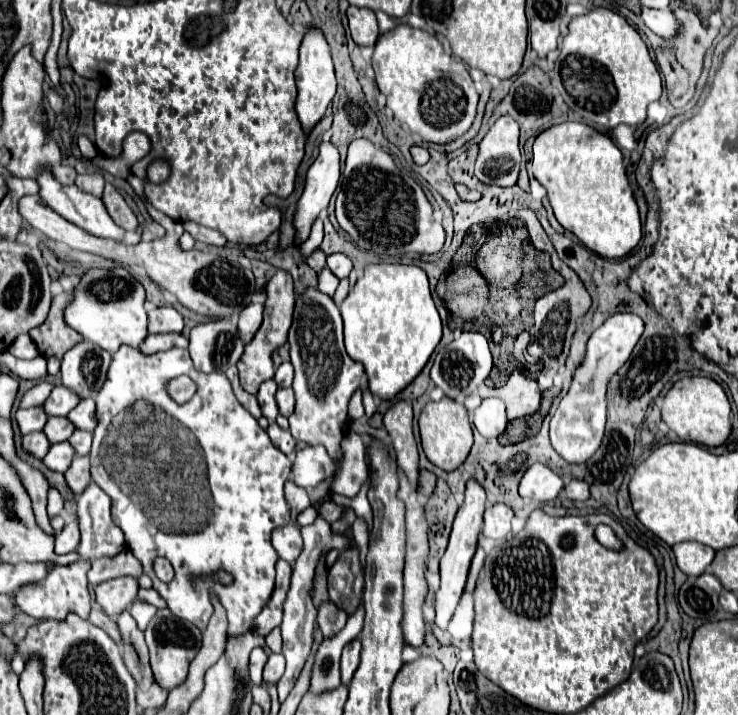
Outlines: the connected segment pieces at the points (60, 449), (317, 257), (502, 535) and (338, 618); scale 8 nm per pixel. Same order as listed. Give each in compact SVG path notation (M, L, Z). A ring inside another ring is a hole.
M58 443L58 445L50 445L50 451L44 455L42 463L50 469L50 471L60 471L64 473L70 463L74 459L74 449L70 447L70 443Z
M316 249L312 255L306 257L306 263L314 269L314 271L320 271L324 265L326 265L326 253L322 249Z
M494 505L484 513L484 535L490 539L506 539L514 511L506 505Z
M332 601L324 603L318 611L318 623L320 623L324 637L334 637L338 631L342 631L342 627L346 625L346 619L348 615L340 611Z

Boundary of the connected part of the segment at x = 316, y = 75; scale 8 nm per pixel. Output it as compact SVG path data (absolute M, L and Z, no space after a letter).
M308 27L304 33L304 39L300 43L300 63L294 71L296 85L298 85L298 99L296 99L296 113L302 123L304 133L310 133L314 125L322 119L328 103L332 101L336 93L336 77L334 77L334 65L330 57L328 43L324 39L324 33L318 27Z

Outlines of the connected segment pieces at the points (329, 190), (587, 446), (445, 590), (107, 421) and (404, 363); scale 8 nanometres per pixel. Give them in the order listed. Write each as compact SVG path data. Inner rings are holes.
M320 143L320 153L316 161L310 165L306 175L304 193L298 201L298 209L294 215L296 227L296 243L306 241L310 235L310 227L322 209L328 207L330 197L340 181L340 153L334 143Z
M616 313L608 317L590 337L586 359L578 367L568 395L560 401L550 421L550 439L554 451L568 463L584 463L598 451L606 423L606 385L608 379L628 361L644 331L644 321L634 313Z
M470 479L466 483L466 499L460 505L460 509L456 513L456 519L454 519L454 527L452 527L452 533L450 533L448 549L446 549L446 553L440 559L442 583L440 583L440 589L436 591L436 625L440 629L446 629L448 621L454 615L454 609L456 609L456 605L458 605L458 601L462 597L462 591L464 591L464 585L466 585L468 567L470 567L472 555L476 551L476 541L478 541L478 535L480 535L483 525L486 501L487 496L480 483L476 479Z
M122 345L116 353L114 353L114 359L112 359L112 365L108 369L108 379L106 379L106 385L100 389L98 397L96 397L96 419L98 419L98 425L94 429L94 443L92 443L92 451L90 451L90 473L92 473L92 481L104 489L110 499L112 499L112 519L114 523L122 529L124 533L124 539L126 539L126 547L132 551L132 555L142 563L144 567L144 573L152 579L154 583L154 589L164 597L164 601L168 603L168 609L178 615L178 619L186 619L188 623L196 625L200 631L206 631L208 627L208 621L214 613L214 607L210 603L210 591L214 591L226 613L228 613L228 635L234 637L234 635L242 635L246 631L252 629L252 621L256 619L256 615L262 611L262 607L266 607L272 591L274 591L274 577L276 577L276 571L274 571L274 565L278 561L278 553L274 551L272 543L270 543L270 535L276 527L282 527L286 523L290 523L290 507L284 499L284 483L290 475L290 467L292 467L292 461L288 459L282 451L278 451L268 433L258 425L258 421L238 403L238 399L234 397L232 393L232 387L230 387L230 381L224 373L200 373L200 371L194 371L194 365L190 363L190 355L186 349L176 349L172 347L170 351L162 351L162 353L154 353L154 355L142 355L138 349L134 347L128 347L128 345ZM178 375L188 375L194 383L196 383L196 393L192 397L192 401L186 401L182 405L178 405L168 393L166 393L166 383ZM162 555L166 557L172 567L174 567L174 581L170 583L162 583L154 571L152 571L152 561ZM218 571L226 571L234 577L234 581L230 585L222 585L218 581L212 581L212 575L218 573Z
M402 263L366 265L364 275L350 289L350 293L340 305L340 311L344 319L346 351L354 361L360 361L364 365L370 391L380 399L392 399L396 393L400 393L422 371L422 367L426 365L432 351L442 339L442 321L430 295L426 271L416 265L402 265Z

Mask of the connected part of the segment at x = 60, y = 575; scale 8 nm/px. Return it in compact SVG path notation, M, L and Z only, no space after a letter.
M88 561L54 565L50 567L46 579L20 587L18 593L14 595L14 605L22 613L36 619L66 619L68 613L76 613L82 619L88 619L88 613L90 613L90 593L88 593L88 581L86 581L88 569L90 569Z

